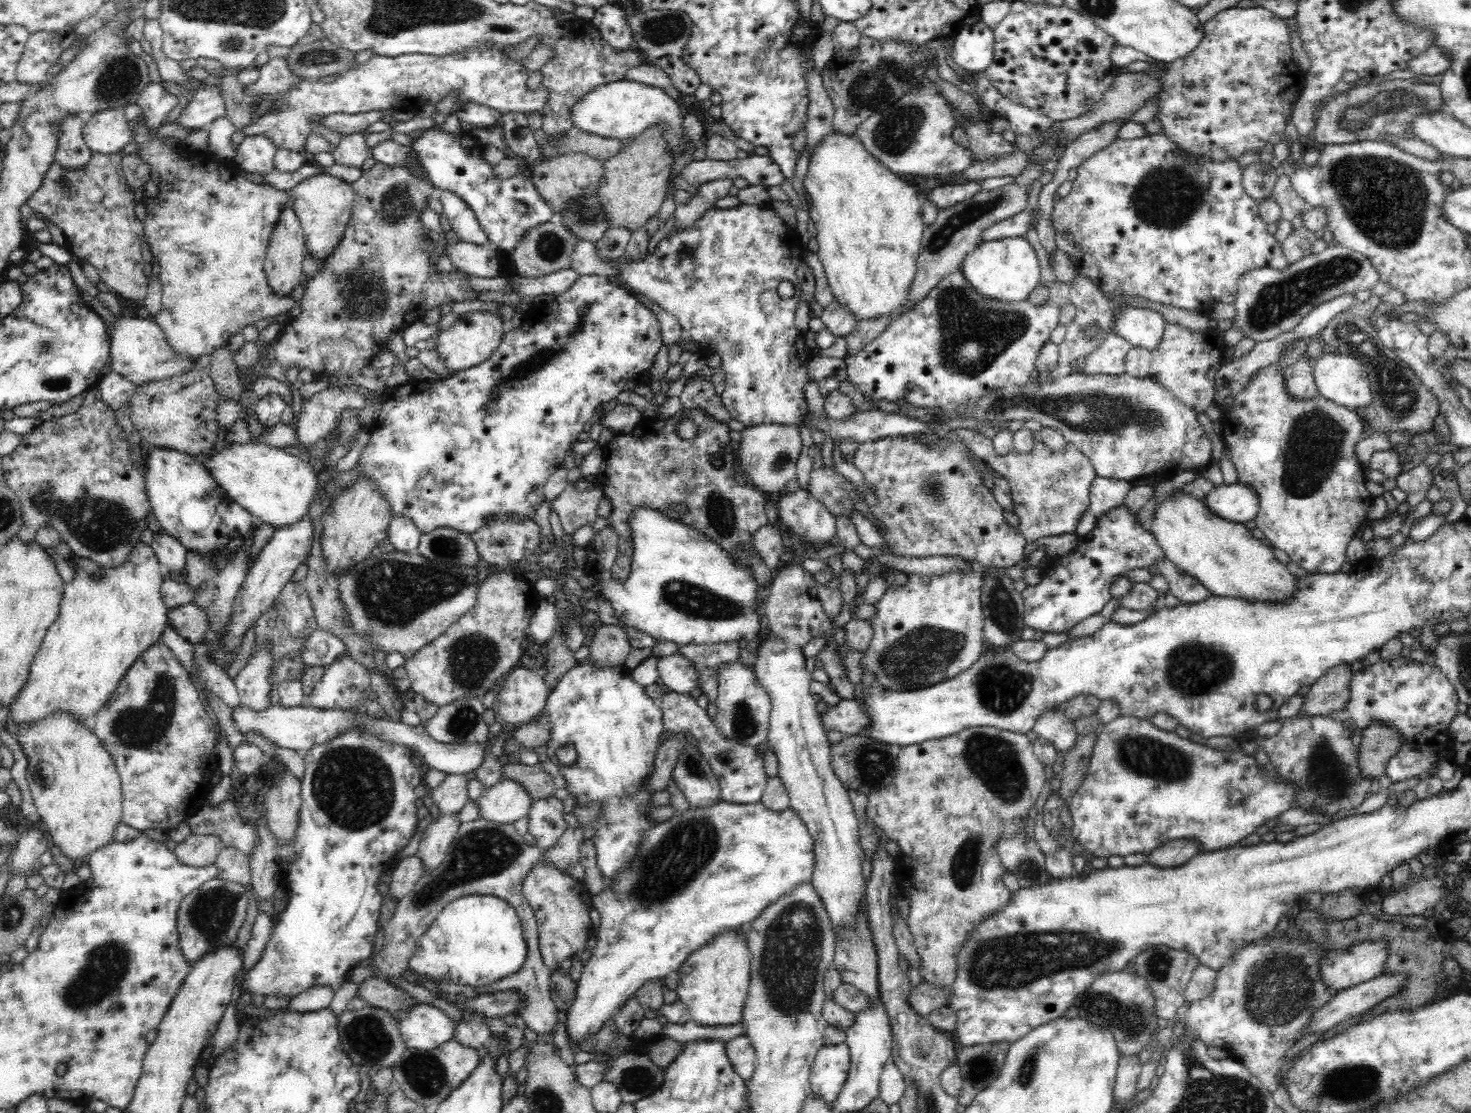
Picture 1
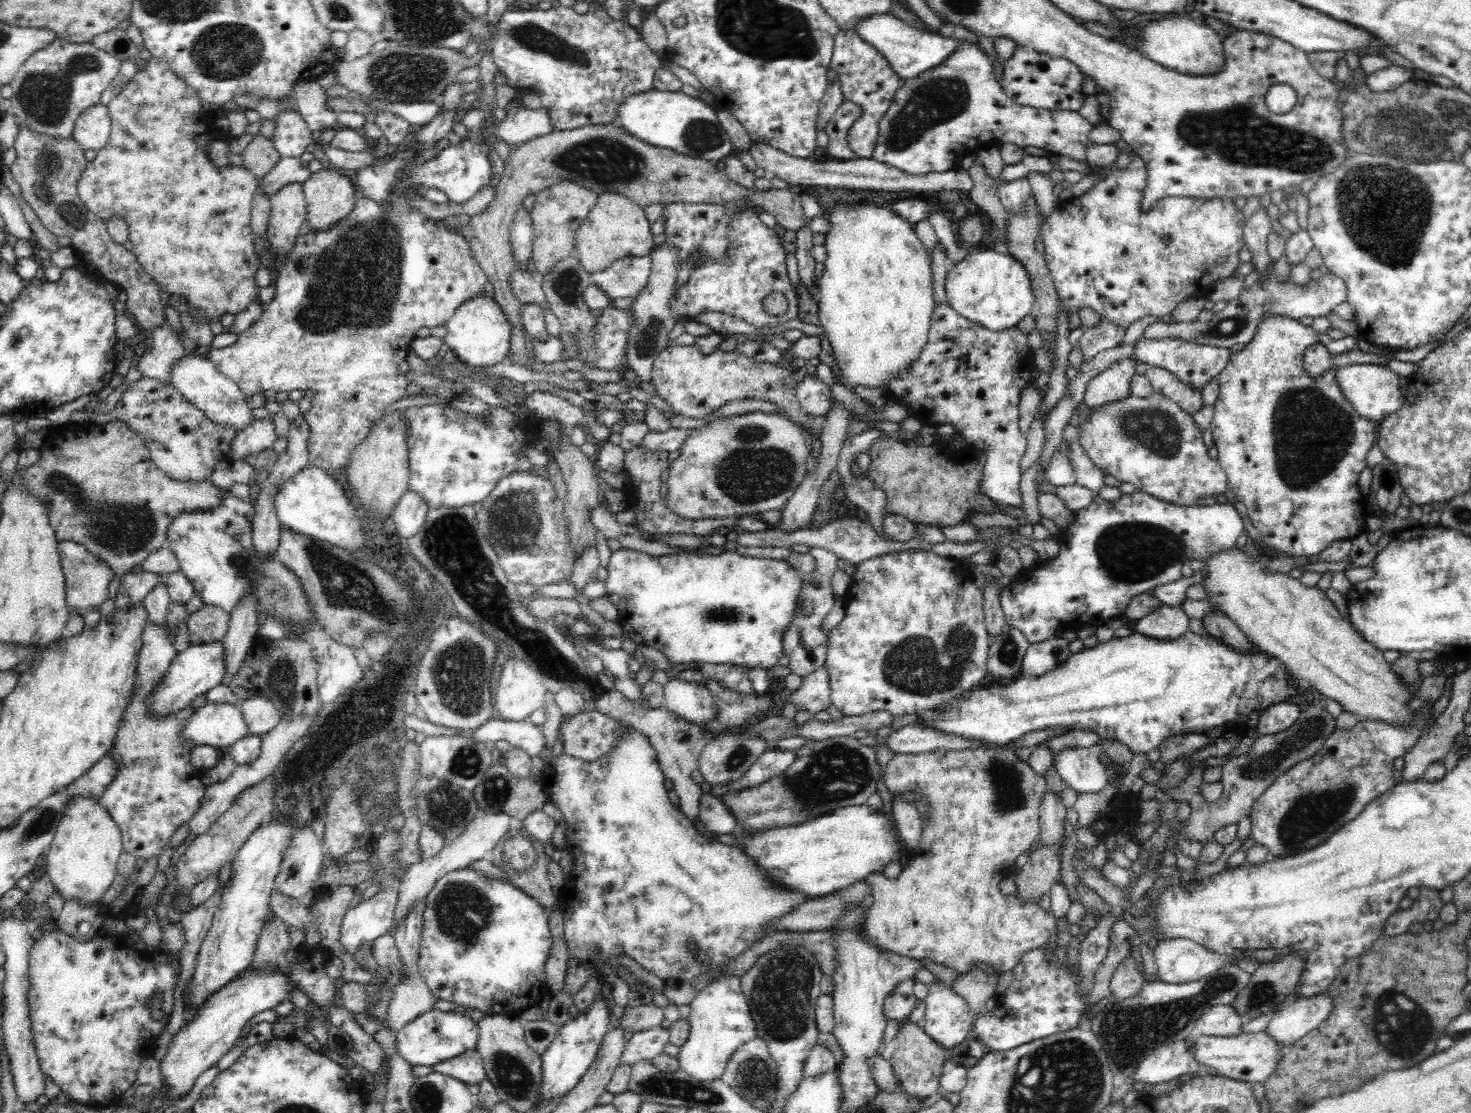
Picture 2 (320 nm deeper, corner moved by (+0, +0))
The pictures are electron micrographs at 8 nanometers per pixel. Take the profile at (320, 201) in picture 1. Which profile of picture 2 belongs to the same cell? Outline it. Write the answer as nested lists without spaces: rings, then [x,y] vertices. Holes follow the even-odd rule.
[[[332,168],[311,173],[303,182],[308,224],[311,230],[324,231],[352,212],[356,184]]]

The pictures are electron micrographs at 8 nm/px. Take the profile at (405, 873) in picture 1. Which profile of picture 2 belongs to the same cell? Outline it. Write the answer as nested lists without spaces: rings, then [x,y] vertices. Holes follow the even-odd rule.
[[[394,889],[376,894],[346,912],[338,934],[338,943],[344,953],[353,956],[364,943],[371,943],[378,936],[388,933],[394,920],[397,892]]]

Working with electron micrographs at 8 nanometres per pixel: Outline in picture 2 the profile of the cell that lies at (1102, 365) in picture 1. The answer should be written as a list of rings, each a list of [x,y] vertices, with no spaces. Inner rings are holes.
[[[1130,358],[1120,360],[1118,364],[1103,370],[1091,380],[1086,388],[1083,403],[1090,410],[1098,410],[1098,408],[1104,408],[1104,405],[1128,400],[1131,396],[1131,382],[1135,374],[1133,360]]]

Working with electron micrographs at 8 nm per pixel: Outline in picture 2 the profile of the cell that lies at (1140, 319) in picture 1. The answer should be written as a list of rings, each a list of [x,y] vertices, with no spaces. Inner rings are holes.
[[[1141,337],[1135,343],[1135,358],[1145,364],[1169,370],[1169,372],[1178,378],[1185,386],[1195,390],[1204,390],[1210,380],[1214,380],[1226,368],[1232,352],[1230,348],[1217,348],[1214,346],[1197,346],[1194,343],[1188,343],[1180,339],[1165,338],[1160,340],[1146,340]]]

